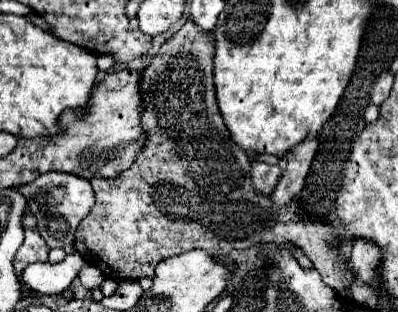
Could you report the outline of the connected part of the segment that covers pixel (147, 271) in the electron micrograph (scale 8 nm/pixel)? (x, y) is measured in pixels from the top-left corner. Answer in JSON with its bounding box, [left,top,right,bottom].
[75,19,355,295]

